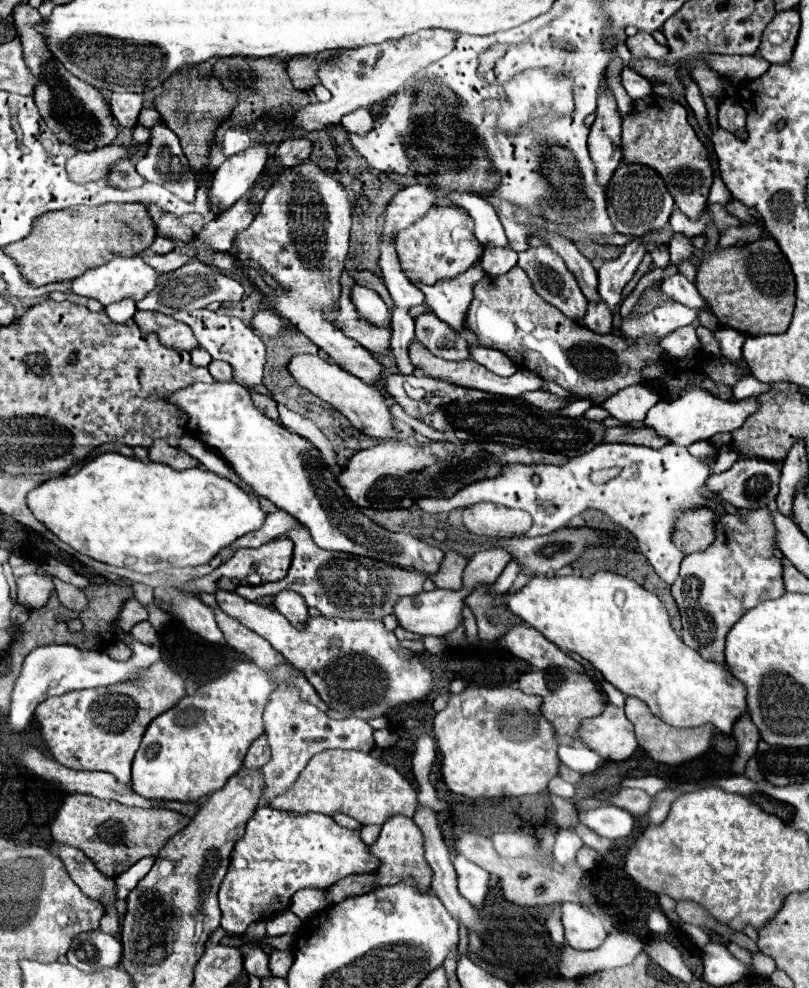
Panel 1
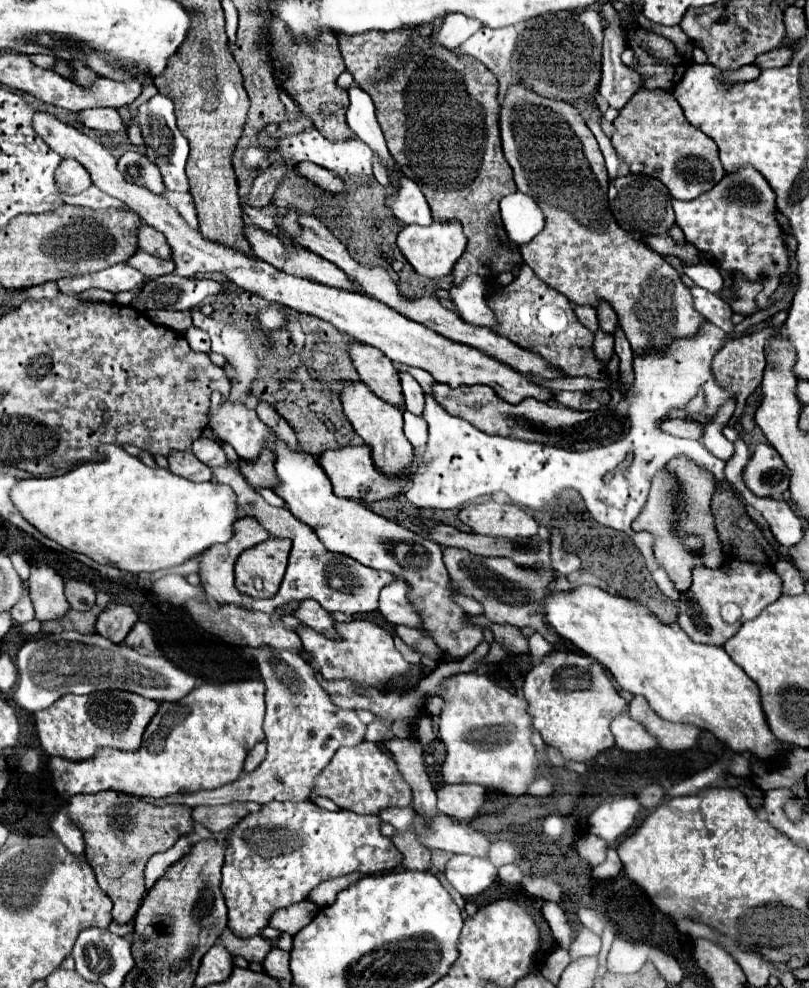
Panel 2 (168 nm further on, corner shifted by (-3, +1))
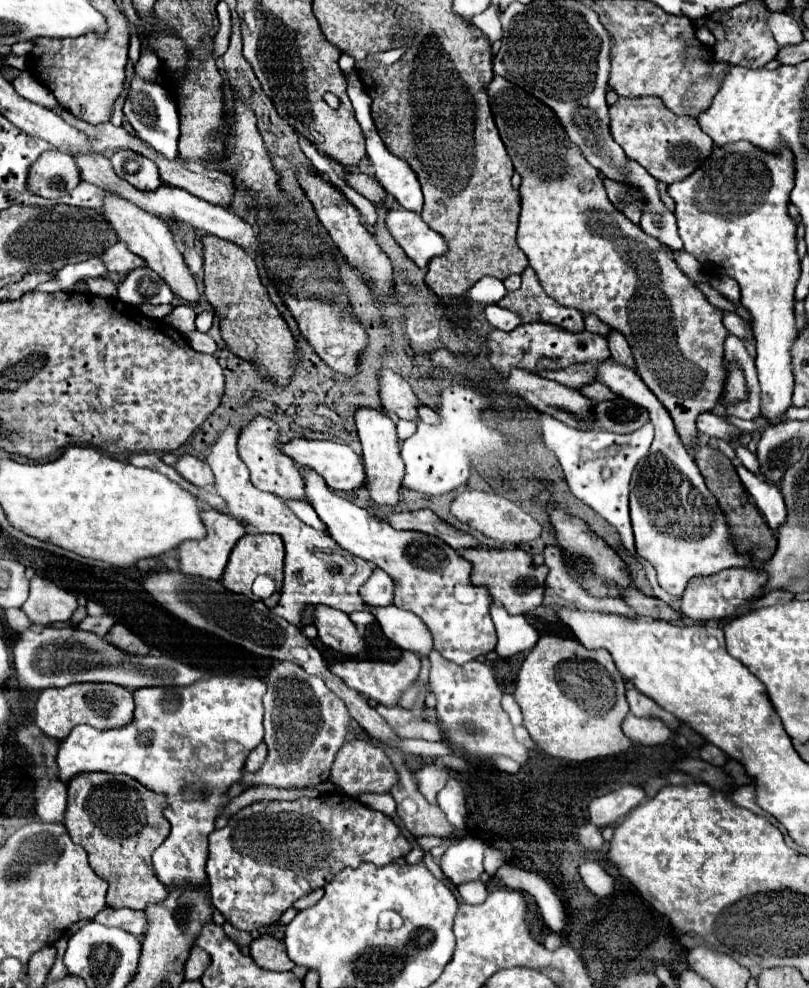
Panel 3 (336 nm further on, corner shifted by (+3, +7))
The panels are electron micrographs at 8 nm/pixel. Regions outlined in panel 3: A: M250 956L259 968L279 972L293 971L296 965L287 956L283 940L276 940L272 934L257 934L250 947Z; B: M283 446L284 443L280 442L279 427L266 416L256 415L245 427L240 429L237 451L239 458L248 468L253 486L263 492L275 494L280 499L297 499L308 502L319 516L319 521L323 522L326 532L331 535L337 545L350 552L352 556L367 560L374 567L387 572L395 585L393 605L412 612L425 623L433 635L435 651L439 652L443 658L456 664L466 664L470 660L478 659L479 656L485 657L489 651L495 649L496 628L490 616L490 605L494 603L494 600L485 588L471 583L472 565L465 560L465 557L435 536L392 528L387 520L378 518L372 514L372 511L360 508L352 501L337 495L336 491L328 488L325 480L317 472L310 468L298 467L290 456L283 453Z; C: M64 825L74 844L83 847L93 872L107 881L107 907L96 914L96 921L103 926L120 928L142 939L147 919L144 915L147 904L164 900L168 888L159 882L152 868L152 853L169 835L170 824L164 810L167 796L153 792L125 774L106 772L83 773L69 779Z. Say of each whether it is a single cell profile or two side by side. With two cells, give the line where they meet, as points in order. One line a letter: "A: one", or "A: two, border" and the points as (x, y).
A: one
B: two, border (299, 467), (299, 475), (303, 479), (305, 500)
C: two, border (108, 904), (110, 907), (129, 907), (143, 911)

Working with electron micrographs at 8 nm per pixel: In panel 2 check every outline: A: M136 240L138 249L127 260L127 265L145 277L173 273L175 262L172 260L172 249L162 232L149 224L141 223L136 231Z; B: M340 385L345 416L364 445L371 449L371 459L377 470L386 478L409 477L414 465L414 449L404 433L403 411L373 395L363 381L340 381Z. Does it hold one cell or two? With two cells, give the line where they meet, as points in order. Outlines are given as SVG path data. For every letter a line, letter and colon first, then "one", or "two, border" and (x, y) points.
A: two, border (138, 249), (163, 259), (171, 259)
B: one

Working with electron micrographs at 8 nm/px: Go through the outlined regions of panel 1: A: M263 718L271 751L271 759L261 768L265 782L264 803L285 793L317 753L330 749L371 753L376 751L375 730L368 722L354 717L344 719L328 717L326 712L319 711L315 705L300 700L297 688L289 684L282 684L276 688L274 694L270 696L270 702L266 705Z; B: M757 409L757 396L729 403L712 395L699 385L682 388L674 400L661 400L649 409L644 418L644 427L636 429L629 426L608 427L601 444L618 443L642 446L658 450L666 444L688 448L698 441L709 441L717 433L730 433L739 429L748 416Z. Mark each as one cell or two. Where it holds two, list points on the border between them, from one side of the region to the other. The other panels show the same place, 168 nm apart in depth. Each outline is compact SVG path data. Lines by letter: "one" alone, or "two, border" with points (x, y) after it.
A: one
B: two, border (644, 426), (649, 427), (668, 442)

